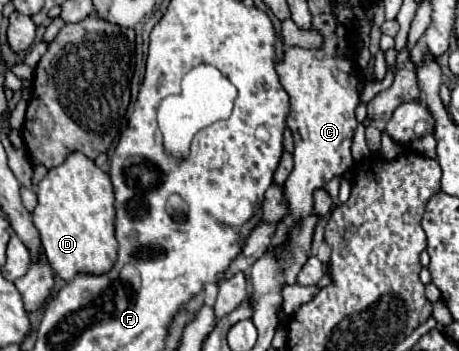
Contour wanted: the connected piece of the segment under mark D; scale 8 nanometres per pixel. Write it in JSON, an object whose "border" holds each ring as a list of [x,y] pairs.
{"border":[[[82,153],[70,155],[62,165],[48,171],[36,187],[38,205],[32,211],[34,225],[40,231],[46,259],[56,275],[70,283],[76,275],[104,275],[118,255],[114,237],[114,191],[110,177]]]}

